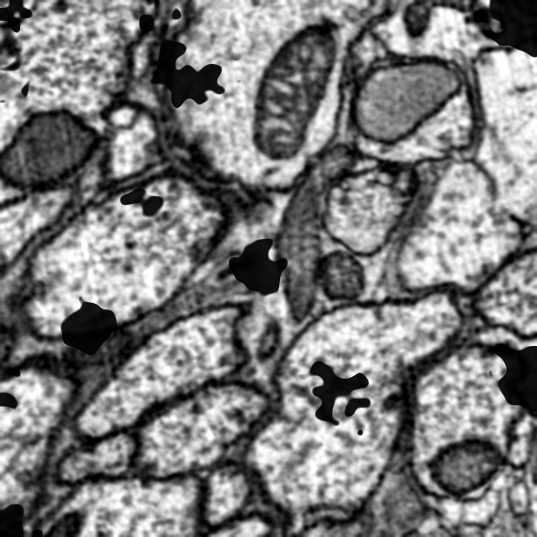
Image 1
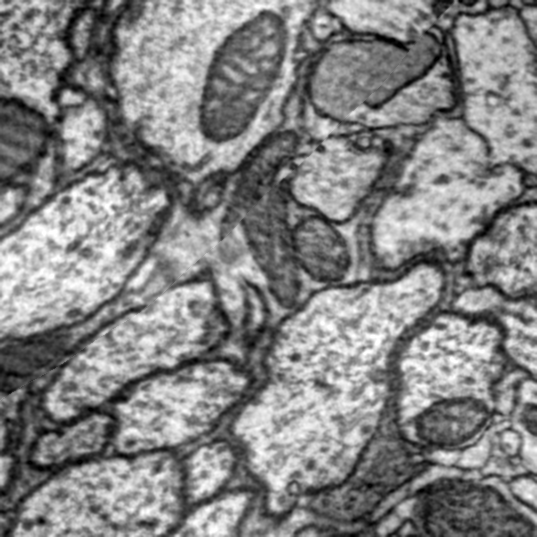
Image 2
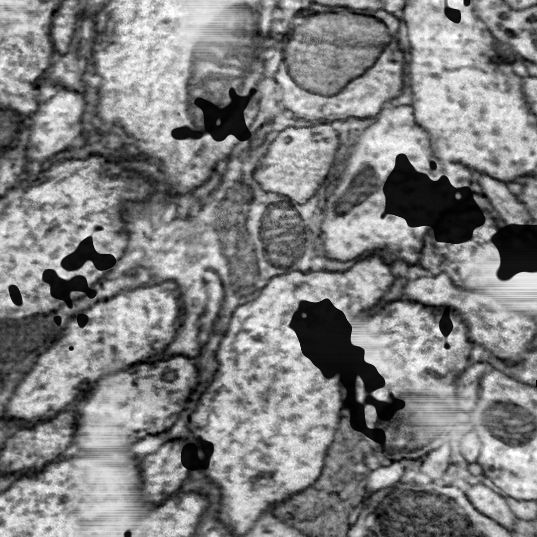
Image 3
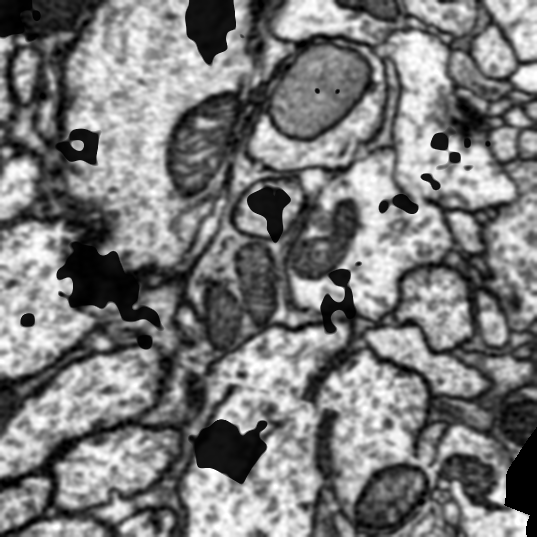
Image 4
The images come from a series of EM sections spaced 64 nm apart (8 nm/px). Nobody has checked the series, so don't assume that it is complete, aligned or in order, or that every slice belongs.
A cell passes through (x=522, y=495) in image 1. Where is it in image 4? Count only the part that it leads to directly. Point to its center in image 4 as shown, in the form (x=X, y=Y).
(x=451, y=512)

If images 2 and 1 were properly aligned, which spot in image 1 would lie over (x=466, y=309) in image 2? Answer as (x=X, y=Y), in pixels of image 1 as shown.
(x=480, y=346)

